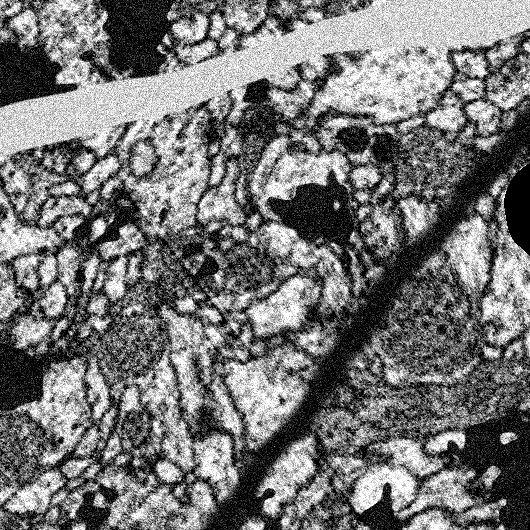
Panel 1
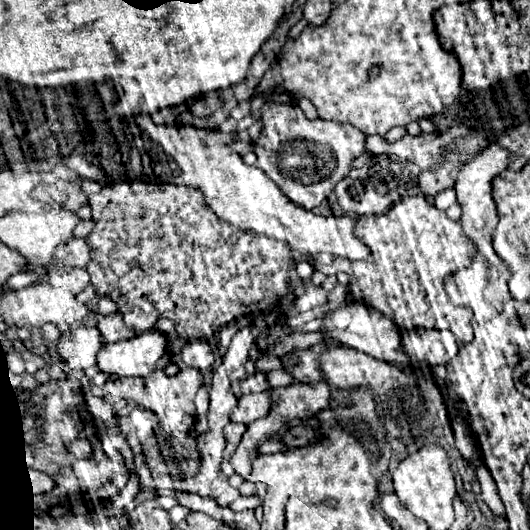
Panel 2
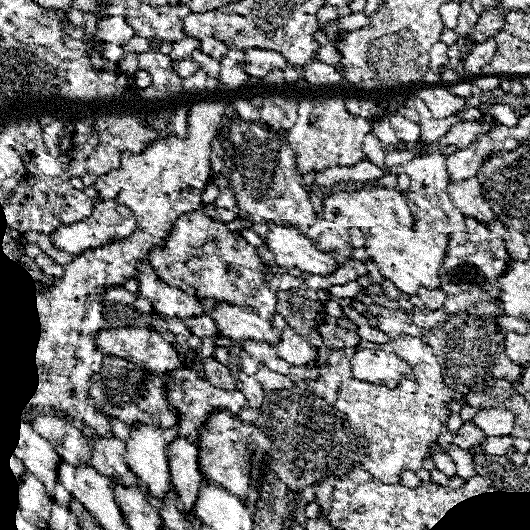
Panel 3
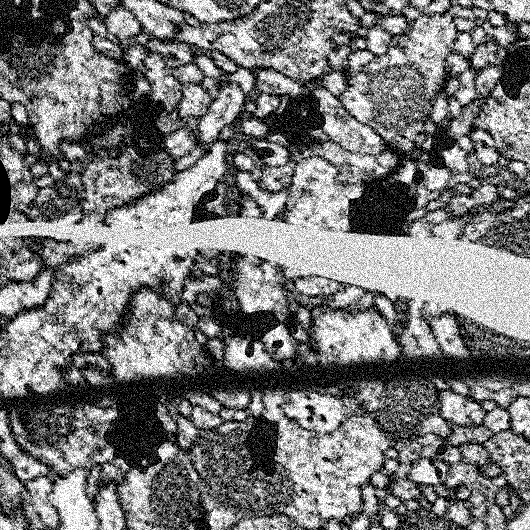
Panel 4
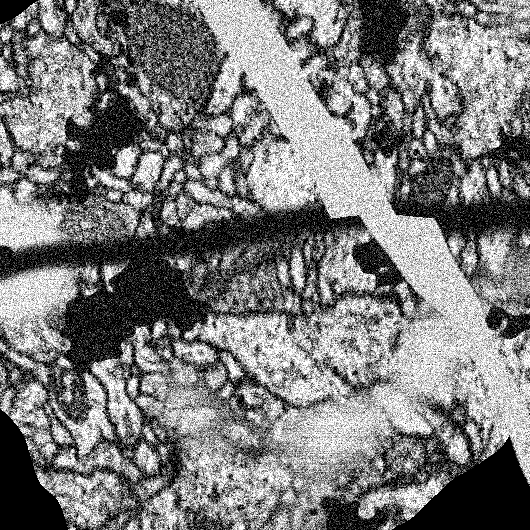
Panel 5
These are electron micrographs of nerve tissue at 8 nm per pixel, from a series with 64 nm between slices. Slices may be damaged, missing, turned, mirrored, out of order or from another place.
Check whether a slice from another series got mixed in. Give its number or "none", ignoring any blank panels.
2

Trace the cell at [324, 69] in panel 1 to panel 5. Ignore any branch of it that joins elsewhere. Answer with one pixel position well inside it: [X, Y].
[298, 51]

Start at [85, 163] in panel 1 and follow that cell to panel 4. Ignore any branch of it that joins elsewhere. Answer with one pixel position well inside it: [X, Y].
[334, 83]

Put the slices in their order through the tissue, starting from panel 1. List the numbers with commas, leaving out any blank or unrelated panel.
1, 3, 4, 5

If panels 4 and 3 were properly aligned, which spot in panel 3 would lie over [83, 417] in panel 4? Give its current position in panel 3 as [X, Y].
[153, 386]

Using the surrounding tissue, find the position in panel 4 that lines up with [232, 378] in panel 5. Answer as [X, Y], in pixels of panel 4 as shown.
[164, 161]

